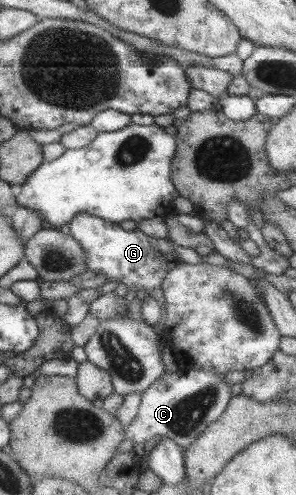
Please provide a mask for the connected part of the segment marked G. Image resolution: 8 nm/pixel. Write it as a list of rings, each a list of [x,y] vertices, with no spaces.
[[[80,212],[69,224],[70,234],[84,247],[88,260],[86,268],[102,271],[109,281],[118,280],[138,291],[161,287],[168,271],[184,262],[174,251],[170,238],[154,238],[136,228],[128,231],[119,224],[90,213]]]

